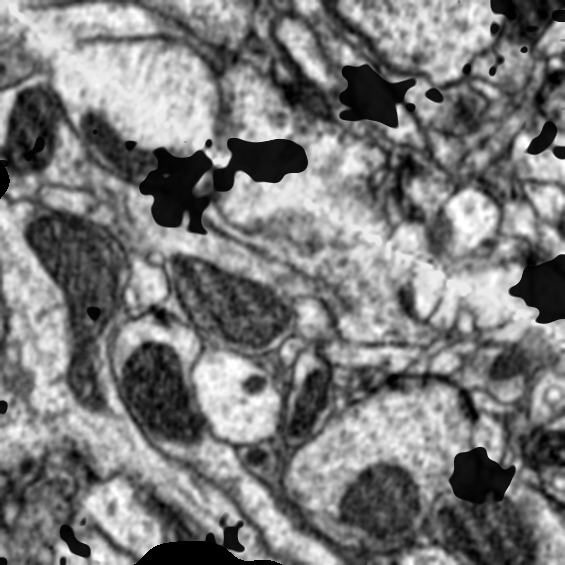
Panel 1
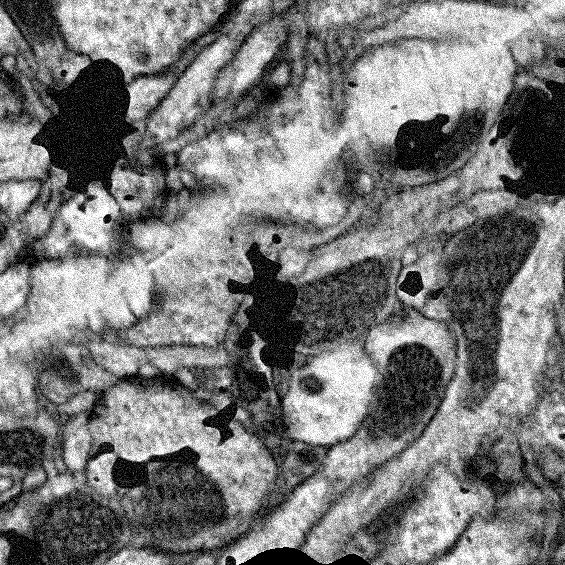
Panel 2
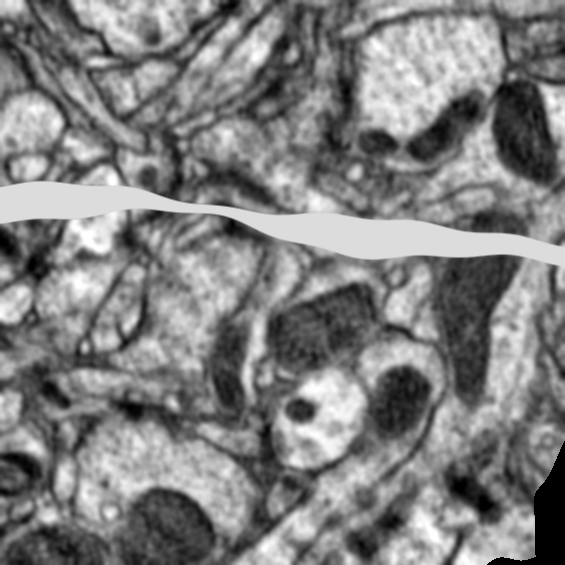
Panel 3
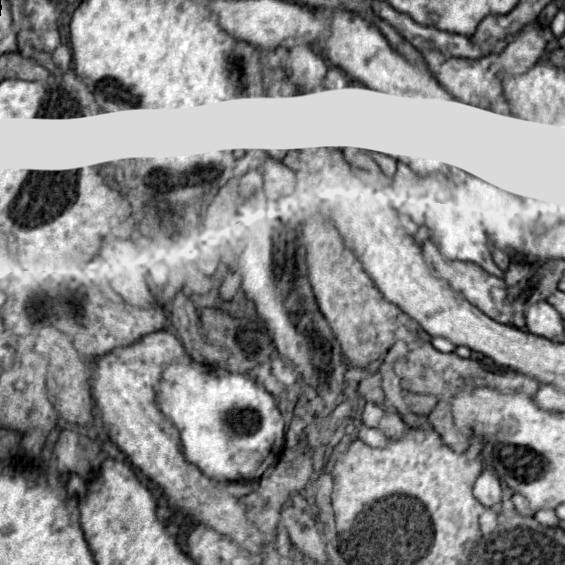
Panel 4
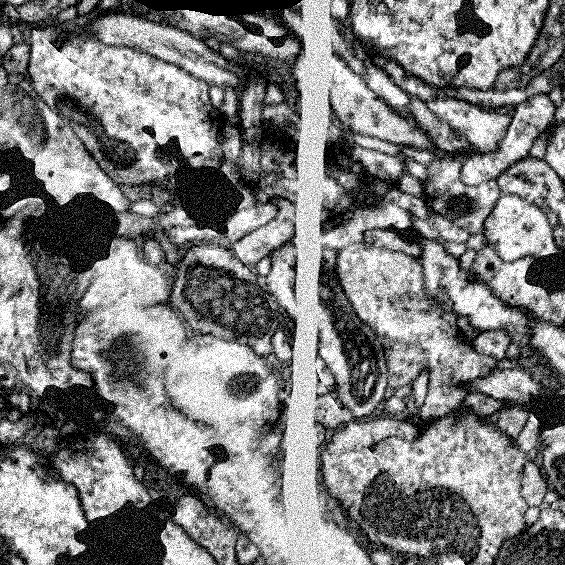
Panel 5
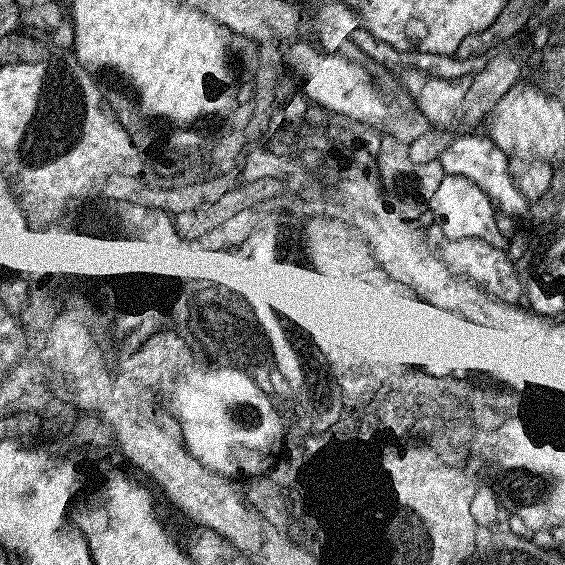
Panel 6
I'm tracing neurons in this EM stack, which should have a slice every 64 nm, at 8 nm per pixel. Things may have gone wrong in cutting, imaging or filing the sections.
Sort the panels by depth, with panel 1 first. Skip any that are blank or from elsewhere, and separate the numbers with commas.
1, 2, 3, 5, 6, 4

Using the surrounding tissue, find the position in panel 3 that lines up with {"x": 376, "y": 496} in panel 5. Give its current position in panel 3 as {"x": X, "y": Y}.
{"x": 197, "y": 527}

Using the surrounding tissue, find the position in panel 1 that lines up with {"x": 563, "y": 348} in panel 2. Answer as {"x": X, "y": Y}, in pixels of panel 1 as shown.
{"x": 2, "y": 348}

